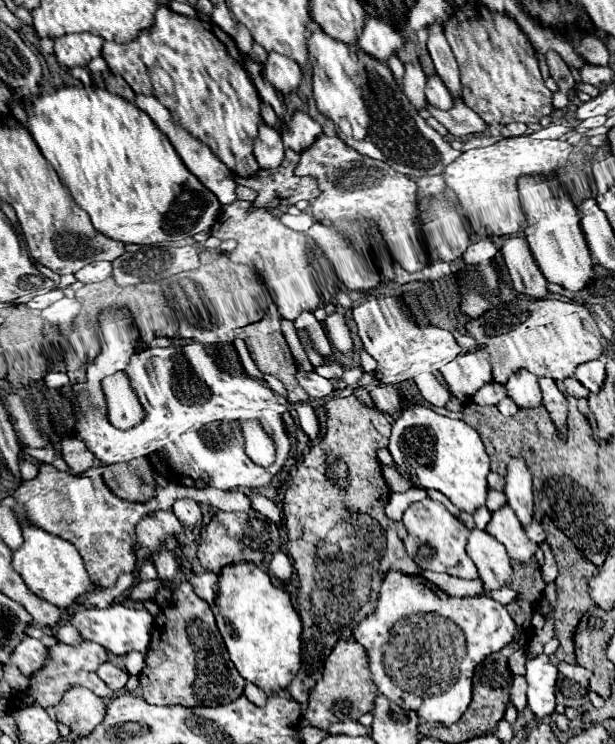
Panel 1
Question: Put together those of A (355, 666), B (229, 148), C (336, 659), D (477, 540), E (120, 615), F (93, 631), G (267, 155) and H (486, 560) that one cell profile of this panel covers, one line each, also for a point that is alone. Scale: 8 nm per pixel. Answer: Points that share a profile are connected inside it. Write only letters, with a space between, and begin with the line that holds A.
A C
B
D H
E F
G

